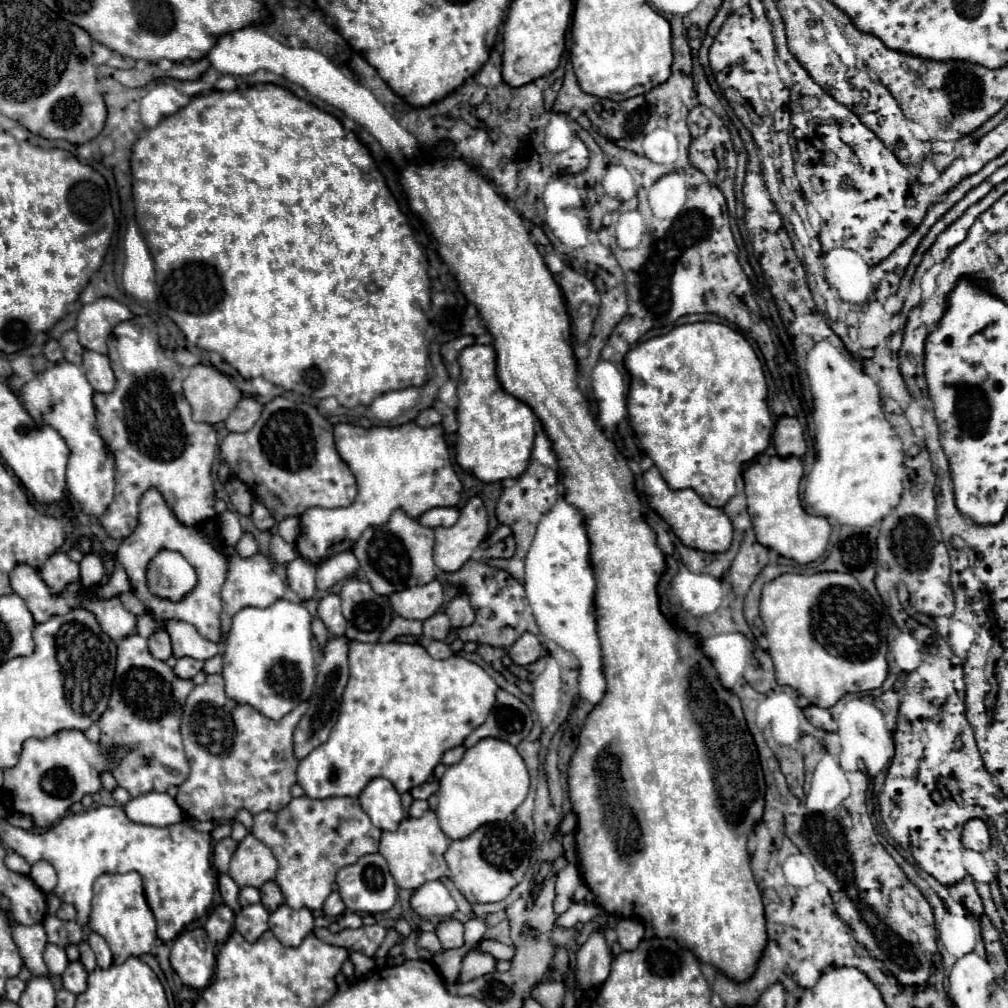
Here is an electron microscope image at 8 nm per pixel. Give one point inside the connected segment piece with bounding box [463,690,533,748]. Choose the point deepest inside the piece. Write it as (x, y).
(514, 722)

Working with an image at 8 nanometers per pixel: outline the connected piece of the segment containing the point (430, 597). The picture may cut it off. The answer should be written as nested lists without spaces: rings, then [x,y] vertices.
[[[433,580],[425,586],[413,586],[389,596],[393,612],[407,620],[425,620],[433,616],[443,604],[443,586]]]

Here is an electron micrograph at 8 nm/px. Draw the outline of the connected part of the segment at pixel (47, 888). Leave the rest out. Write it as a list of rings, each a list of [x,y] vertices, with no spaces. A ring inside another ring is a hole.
[[[43,860],[31,866],[31,874],[29,874],[29,876],[33,878],[35,884],[39,884],[39,888],[41,888],[45,894],[51,892],[51,890],[55,888],[55,884],[57,884],[55,868],[53,868],[49,862],[43,862]]]

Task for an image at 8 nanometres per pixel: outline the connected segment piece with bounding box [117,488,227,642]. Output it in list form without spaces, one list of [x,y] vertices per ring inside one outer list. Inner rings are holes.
[[[155,488],[145,492],[139,506],[147,506],[139,512],[139,526],[129,538],[123,540],[123,544],[117,550],[117,560],[129,576],[133,594],[149,608],[149,612],[157,620],[183,620],[183,622],[189,622],[197,628],[197,632],[203,638],[207,638],[211,642],[221,642],[221,628],[219,628],[221,596],[219,596],[219,592],[221,592],[221,586],[223,586],[225,576],[227,576],[227,560],[221,554],[221,540],[217,536],[217,522],[209,520],[209,522],[205,522],[197,528],[183,526],[181,522],[177,522],[173,512],[167,508],[163,496]],[[163,548],[181,552],[197,572],[197,588],[193,588],[193,592],[189,592],[189,596],[185,596],[181,602],[161,600],[161,598],[153,596],[147,590],[147,584],[145,584],[147,564]]]

